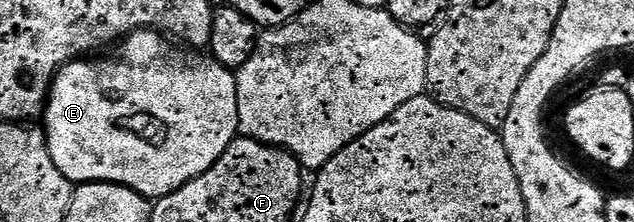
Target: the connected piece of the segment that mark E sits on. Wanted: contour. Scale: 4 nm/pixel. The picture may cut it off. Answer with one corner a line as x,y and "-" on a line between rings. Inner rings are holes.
139,29
136,33
129,34
120,42
119,48
121,50
114,57
98,56
96,59
78,59
69,65
64,65
55,75
53,85
49,88
49,100
45,102
43,114
45,142
51,151
51,159
55,159
55,167
59,167
59,171
63,171
63,175
68,181
125,185
146,199
166,197
171,195
171,191
183,187
183,183
203,175
203,171
210,169
223,155
223,151
227,151
230,143
238,137
237,78
234,70
224,69
218,61
213,60
212,56
201,51
190,51
151,29

